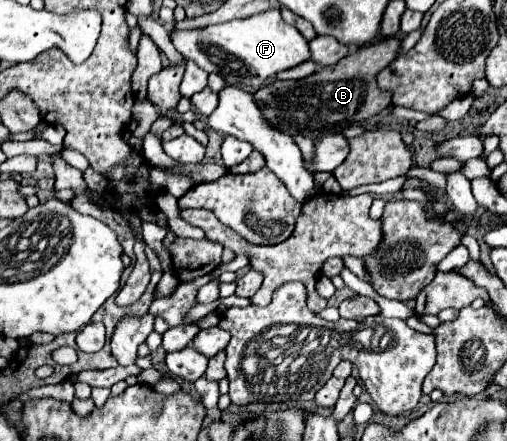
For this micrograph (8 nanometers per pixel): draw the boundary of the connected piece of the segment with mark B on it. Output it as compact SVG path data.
M384 39L378 45L360 47L348 57L340 59L334 67L320 69L298 81L280 81L272 79L266 87L254 93L256 101L262 101L264 119L278 131L288 135L304 135L318 139L324 135L338 135L342 129L358 125L390 105L390 93L380 91L374 83L374 77L380 69L388 67L396 57L400 39Z

